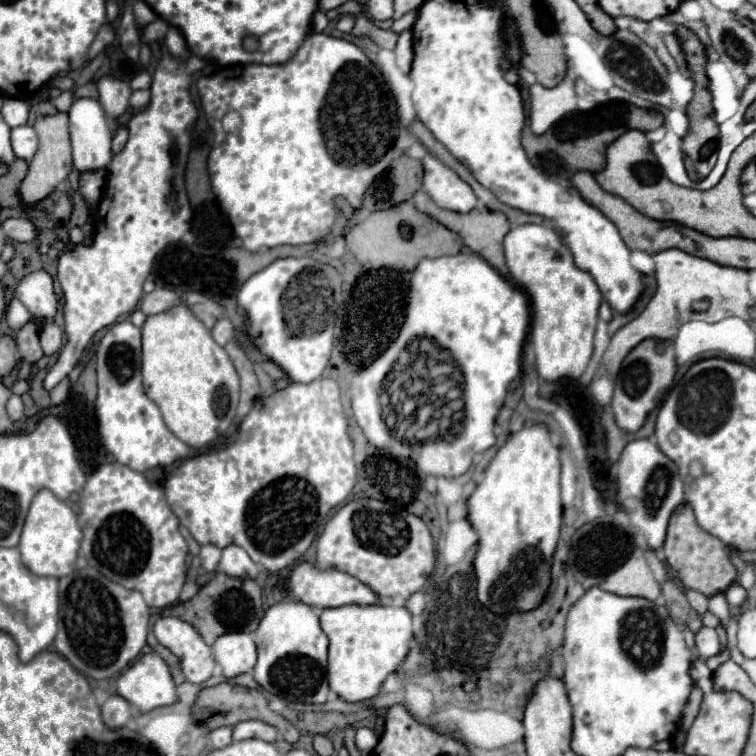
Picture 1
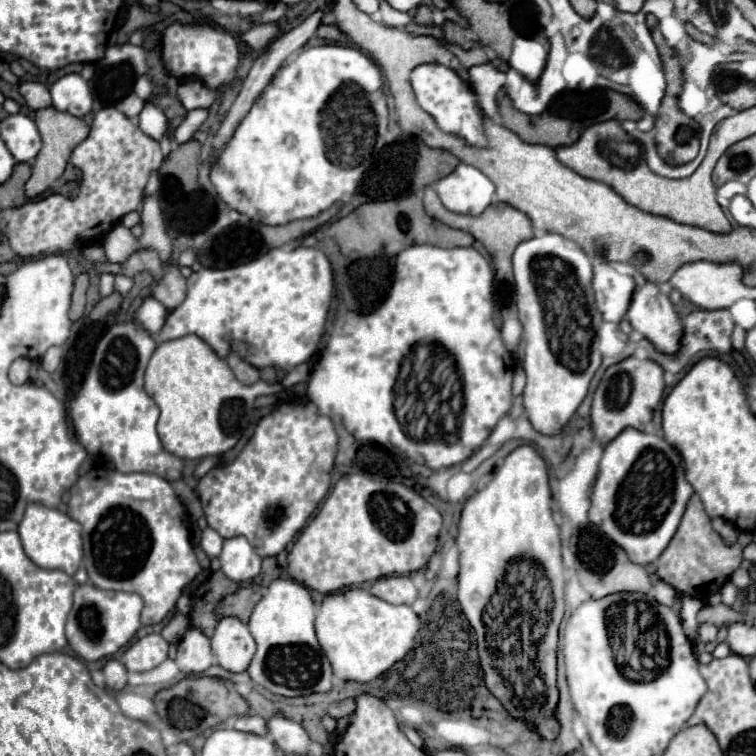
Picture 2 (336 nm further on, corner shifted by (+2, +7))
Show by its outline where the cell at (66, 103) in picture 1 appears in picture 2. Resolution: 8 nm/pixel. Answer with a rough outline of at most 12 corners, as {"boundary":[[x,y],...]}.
{"boundary":[[36,81],[20,83],[20,95],[34,111],[52,105],[50,91]]}

